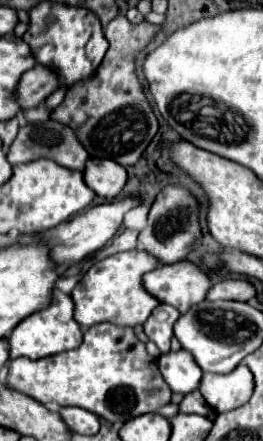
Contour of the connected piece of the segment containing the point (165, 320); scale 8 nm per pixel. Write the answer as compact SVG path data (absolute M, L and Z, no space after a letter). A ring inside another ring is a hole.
M162 303L152 311L152 315L144 323L144 331L146 331L148 339L154 341L162 353L170 351L172 327L174 327L178 317L180 317L180 313L174 307Z

